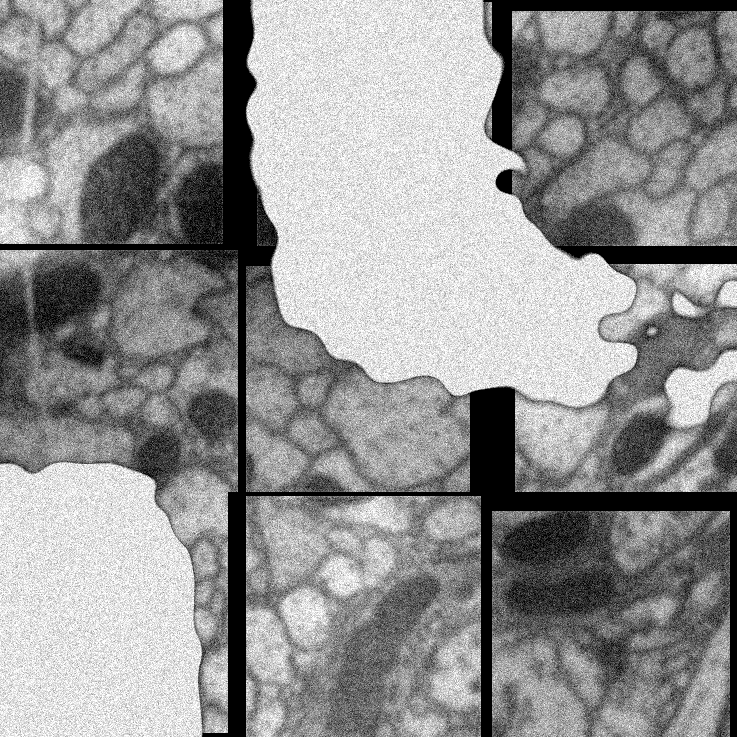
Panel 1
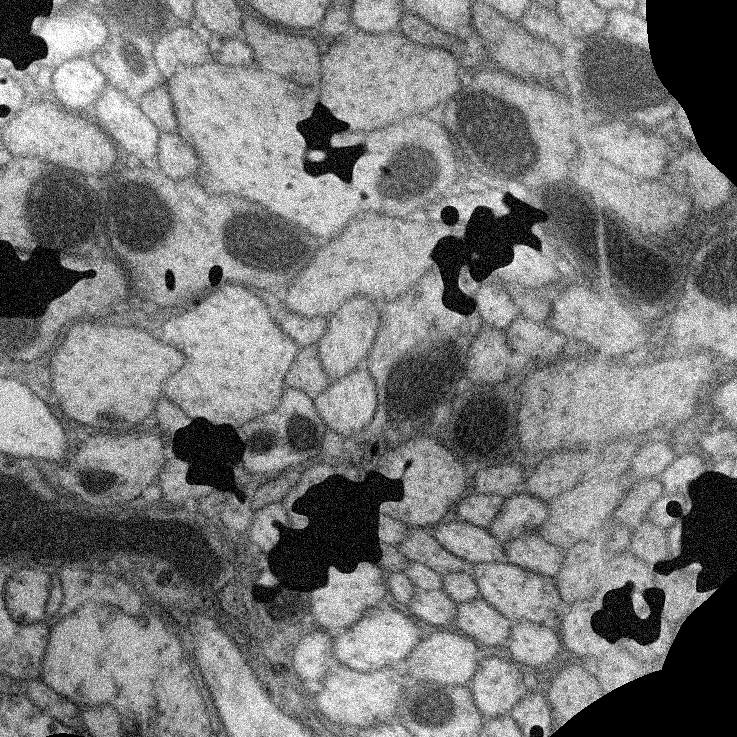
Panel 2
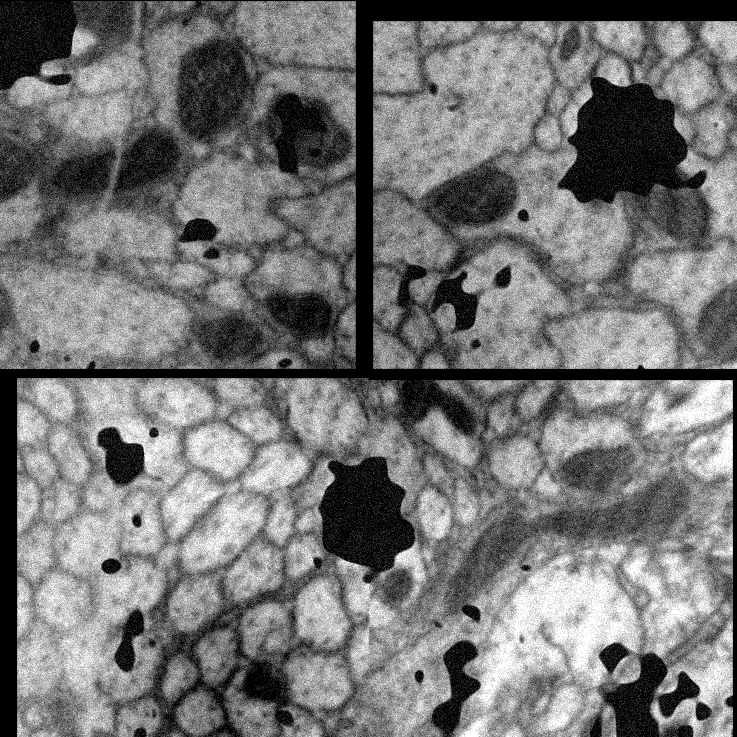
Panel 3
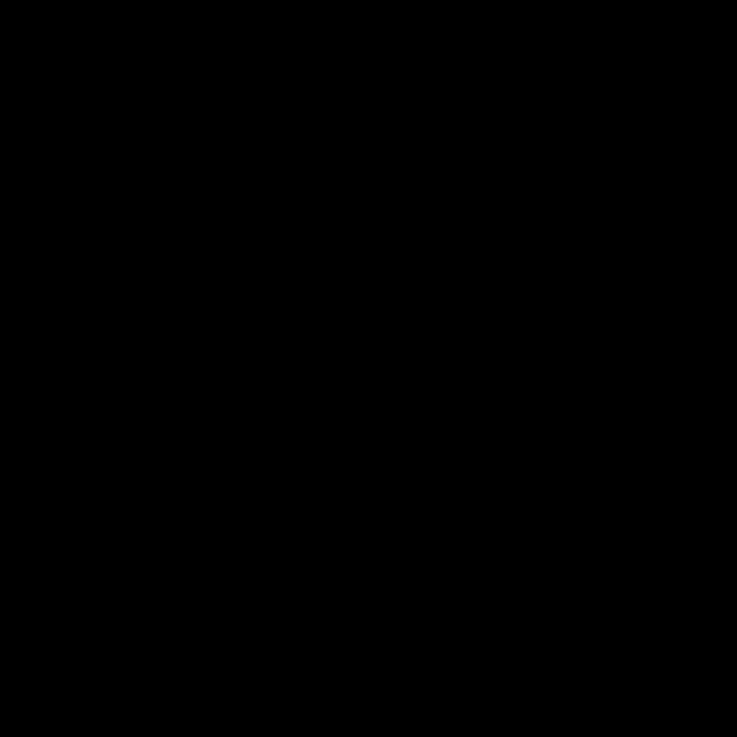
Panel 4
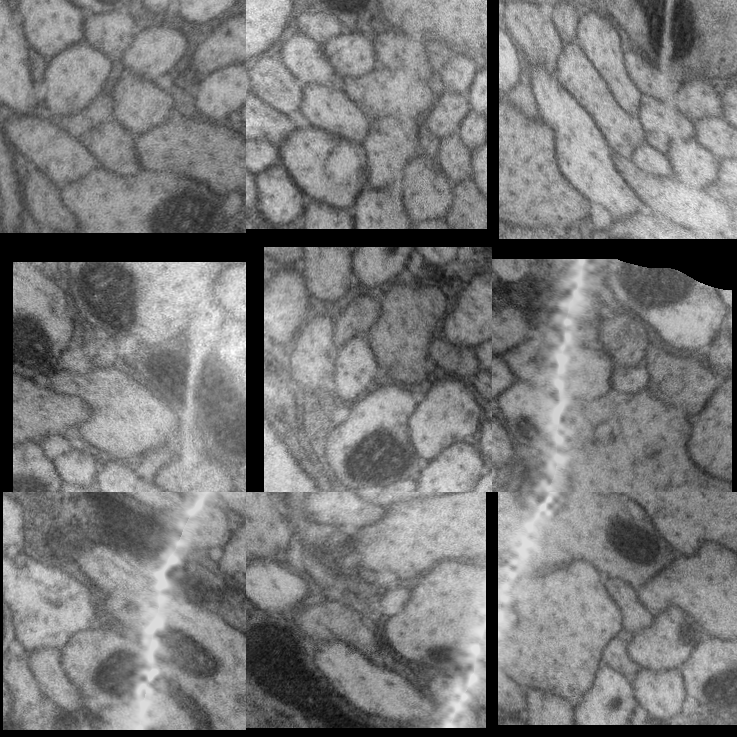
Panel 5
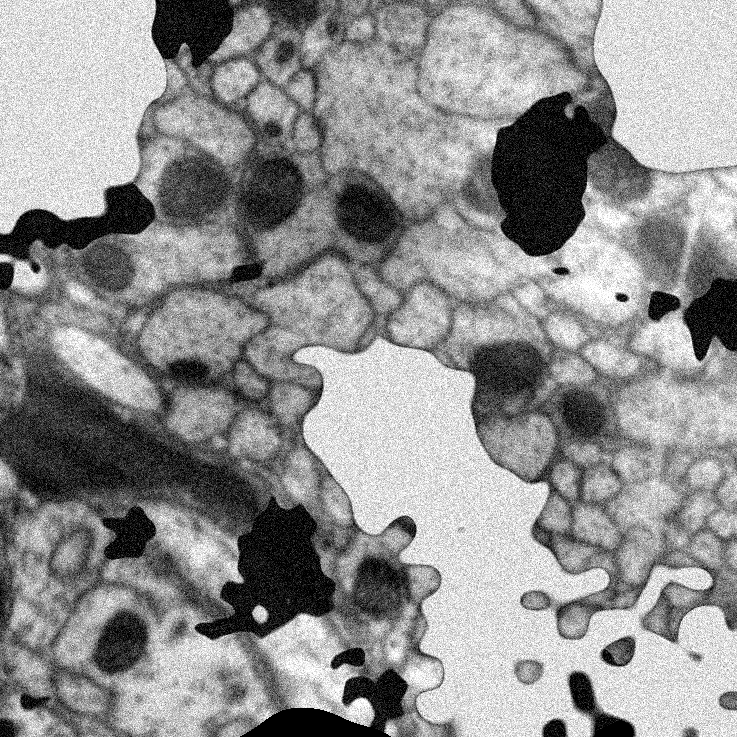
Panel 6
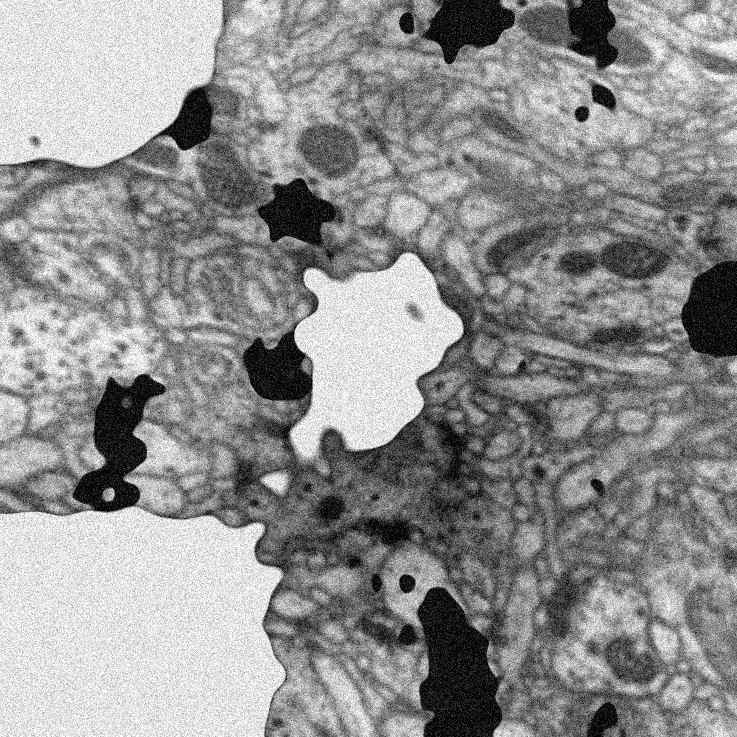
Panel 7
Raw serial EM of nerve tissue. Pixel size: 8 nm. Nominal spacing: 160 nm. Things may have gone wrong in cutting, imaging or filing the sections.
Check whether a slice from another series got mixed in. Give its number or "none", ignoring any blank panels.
7

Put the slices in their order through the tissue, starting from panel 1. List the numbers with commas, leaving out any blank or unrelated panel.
1, 3, 2, 6, 5

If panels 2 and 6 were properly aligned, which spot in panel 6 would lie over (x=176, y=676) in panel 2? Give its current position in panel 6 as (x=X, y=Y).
(x=246, y=665)

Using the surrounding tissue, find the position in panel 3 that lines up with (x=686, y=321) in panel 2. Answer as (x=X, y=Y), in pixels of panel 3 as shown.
(x=20, y=215)

